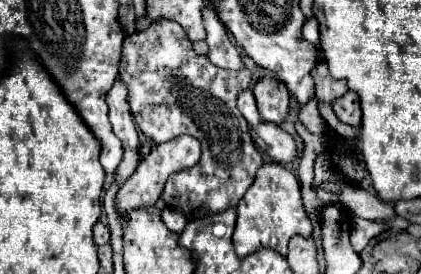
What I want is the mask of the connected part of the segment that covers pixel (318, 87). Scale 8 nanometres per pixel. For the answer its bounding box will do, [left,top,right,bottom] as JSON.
[311,62,349,102]

